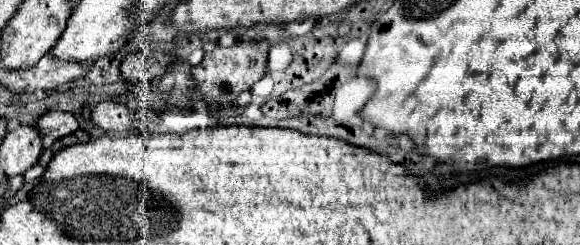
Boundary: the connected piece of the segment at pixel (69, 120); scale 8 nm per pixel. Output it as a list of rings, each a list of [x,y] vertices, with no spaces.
[[[49,110],[47,114],[43,114],[37,122],[39,130],[43,136],[49,136],[51,140],[63,138],[73,134],[75,130],[79,130],[79,122],[71,112],[61,112],[61,110]]]

